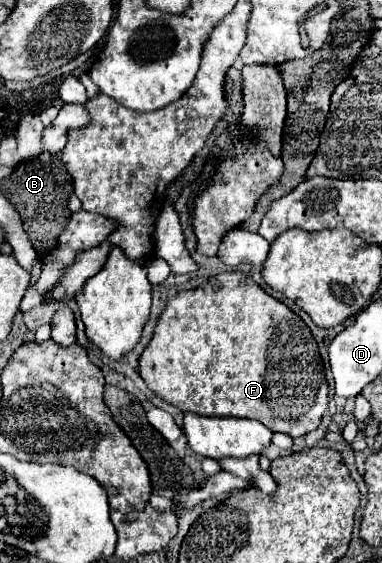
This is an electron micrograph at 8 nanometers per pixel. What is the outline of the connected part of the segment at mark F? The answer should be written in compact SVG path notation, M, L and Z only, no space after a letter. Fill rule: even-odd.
M241 271L219 273L205 285L177 293L169 299L151 341L143 349L137 367L145 385L157 397L197 415L257 419L271 431L301 437L315 431L327 409L327 379L311 329L287 305L267 295Z

